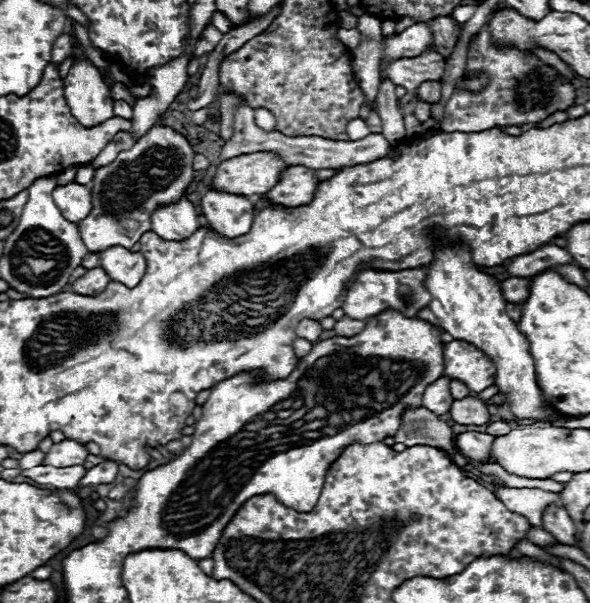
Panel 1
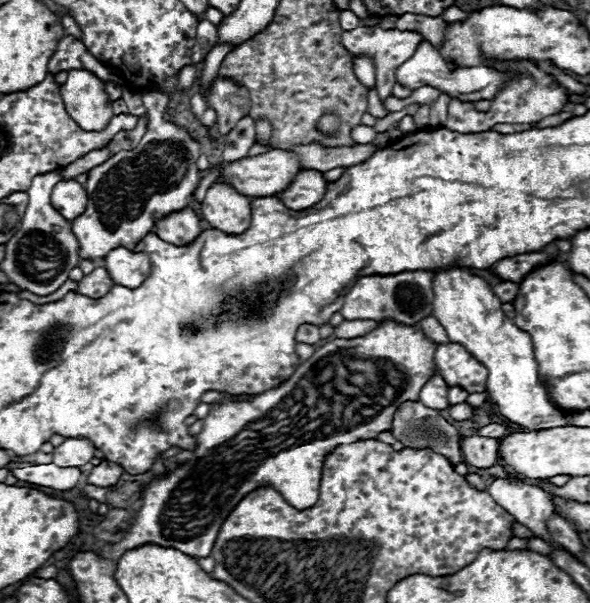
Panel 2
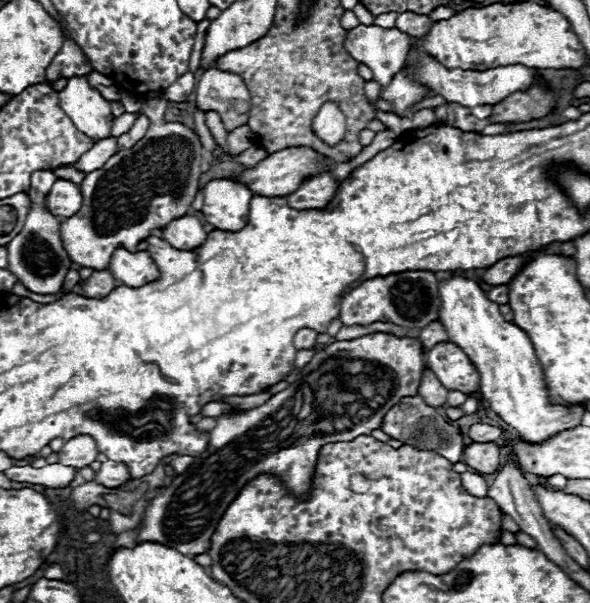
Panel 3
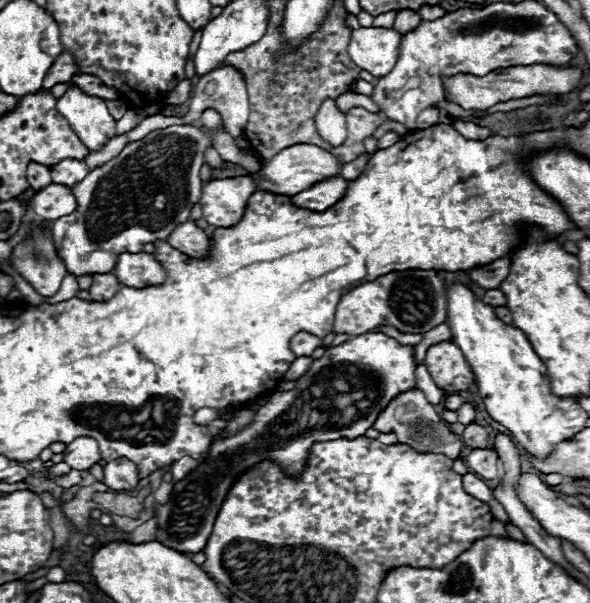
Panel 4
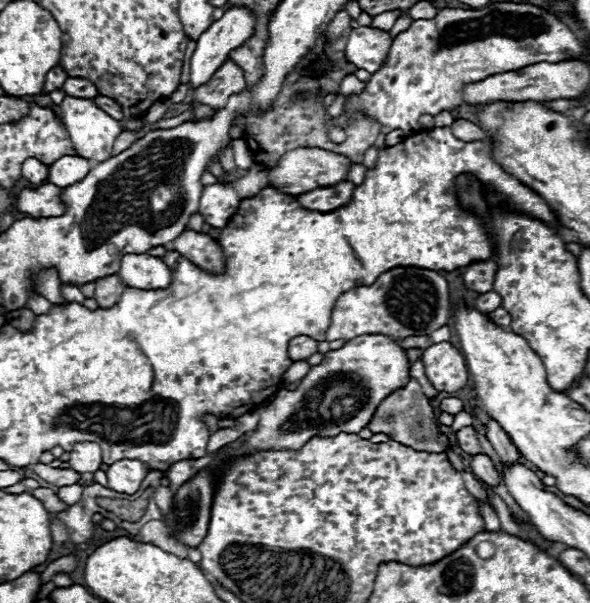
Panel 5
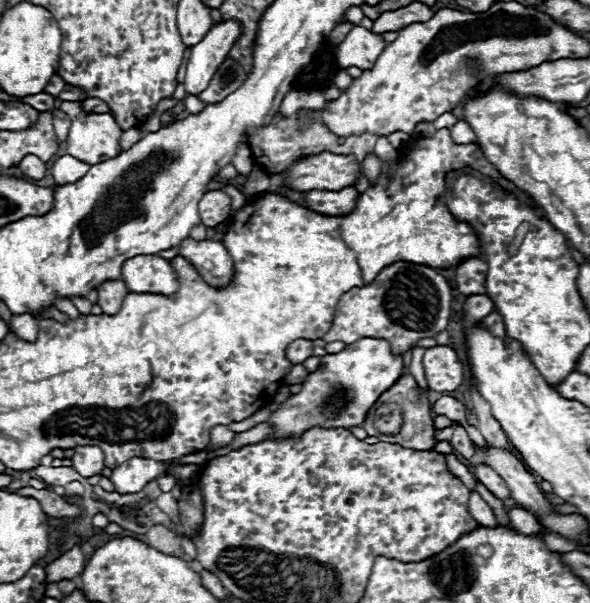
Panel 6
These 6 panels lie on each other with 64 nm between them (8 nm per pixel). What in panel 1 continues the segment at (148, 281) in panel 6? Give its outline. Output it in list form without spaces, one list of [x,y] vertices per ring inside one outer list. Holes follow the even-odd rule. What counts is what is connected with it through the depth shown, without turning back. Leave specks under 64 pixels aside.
[[[114,246],[100,252],[100,268],[106,270],[110,280],[134,288],[146,272],[146,260],[140,252],[130,252],[122,246]]]

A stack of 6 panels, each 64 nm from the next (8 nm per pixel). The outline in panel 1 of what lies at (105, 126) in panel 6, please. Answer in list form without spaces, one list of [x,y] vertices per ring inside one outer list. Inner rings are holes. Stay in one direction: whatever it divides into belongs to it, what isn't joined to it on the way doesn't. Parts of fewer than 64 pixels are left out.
[[[88,58],[72,64],[68,76],[64,78],[64,98],[74,118],[88,128],[114,116],[114,100],[110,90]]]

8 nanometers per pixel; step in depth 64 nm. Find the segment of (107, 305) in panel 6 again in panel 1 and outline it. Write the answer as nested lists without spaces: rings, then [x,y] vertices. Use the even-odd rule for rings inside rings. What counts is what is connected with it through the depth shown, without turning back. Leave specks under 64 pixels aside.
[[[92,268],[84,276],[74,280],[72,284],[68,284],[68,290],[76,292],[76,294],[86,294],[86,296],[98,296],[100,292],[106,290],[108,282],[110,282],[110,278],[102,268]]]

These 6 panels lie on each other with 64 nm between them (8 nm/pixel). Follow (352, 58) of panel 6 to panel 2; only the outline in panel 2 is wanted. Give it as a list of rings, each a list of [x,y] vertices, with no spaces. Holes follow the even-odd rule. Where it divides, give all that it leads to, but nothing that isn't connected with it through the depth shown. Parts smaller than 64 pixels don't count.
[[[380,26],[376,28],[354,28],[354,30],[344,30],[342,32],[342,44],[346,46],[348,52],[352,54],[368,54],[374,58],[376,64],[376,90],[380,100],[384,102],[386,98],[392,96],[392,88],[394,88],[394,68],[398,68],[402,62],[406,62],[406,58],[414,56],[414,50],[420,46],[420,42],[424,42],[424,36],[420,32],[412,32],[412,30],[382,30]]]

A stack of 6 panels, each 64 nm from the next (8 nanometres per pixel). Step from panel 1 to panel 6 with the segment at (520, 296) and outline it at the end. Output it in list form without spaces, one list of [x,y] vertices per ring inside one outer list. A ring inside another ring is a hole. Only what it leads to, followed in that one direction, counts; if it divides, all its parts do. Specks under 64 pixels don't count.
[[[474,294],[474,296],[468,298],[464,310],[466,310],[466,314],[464,314],[464,326],[468,326],[470,322],[478,322],[484,316],[488,316],[494,310],[494,302],[492,302],[490,296]]]

